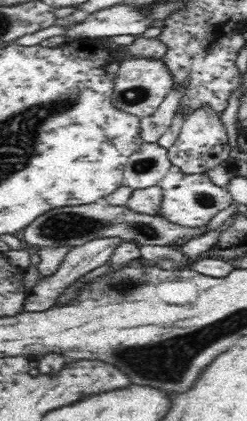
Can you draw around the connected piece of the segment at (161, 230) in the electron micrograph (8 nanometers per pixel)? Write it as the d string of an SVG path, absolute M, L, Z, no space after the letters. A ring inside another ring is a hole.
M93 202L81 206L64 206L53 209L49 214L41 214L27 228L22 230L23 240L30 245L40 247L82 245L88 240L103 237L121 237L122 242L133 241L140 245L169 246L175 242L187 242L195 236L199 237L209 230L207 225L199 228L189 228L175 224L161 215L149 216L133 212L127 205L111 206L106 202Z

